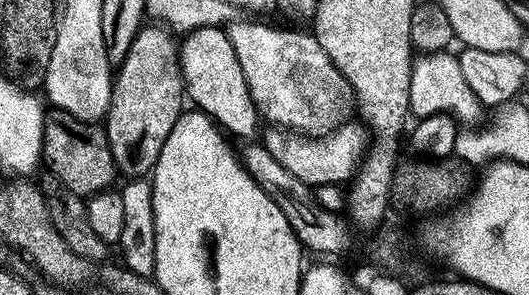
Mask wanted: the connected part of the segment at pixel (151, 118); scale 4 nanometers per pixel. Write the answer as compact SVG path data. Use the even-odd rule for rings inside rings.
M143 25L136 33L136 41L132 41L132 49L128 49L128 57L124 57L124 61L117 64L110 108L106 110L104 120L104 130L110 142L115 168L121 174L123 171L123 176L146 177L153 172L160 157L160 149L164 149L164 141L168 141L168 133L172 133L184 113L182 99L184 103L179 40L165 26Z

